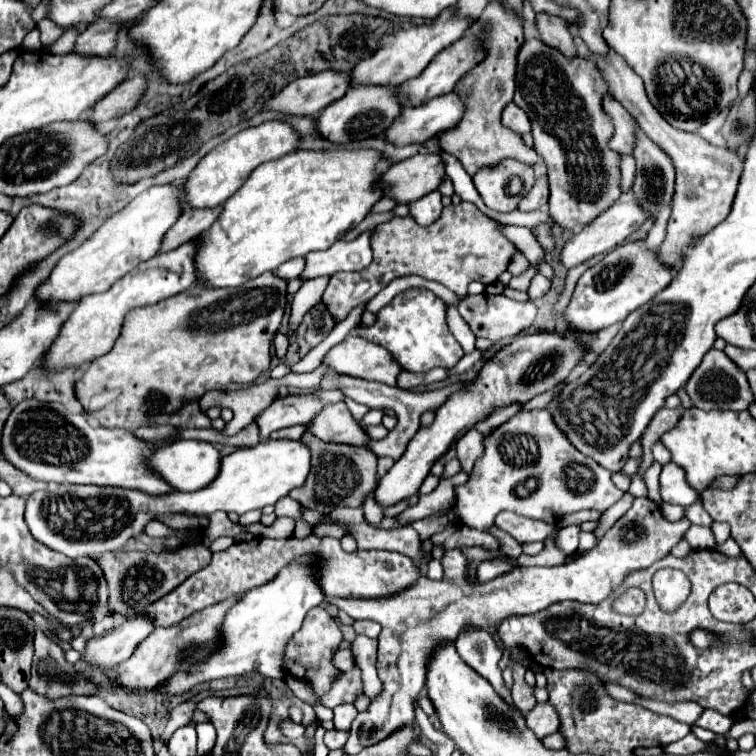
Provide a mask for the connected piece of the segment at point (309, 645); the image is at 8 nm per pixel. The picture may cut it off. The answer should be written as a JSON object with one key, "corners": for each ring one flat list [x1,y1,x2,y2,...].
{"corners":[[320,606,312,608,304,618,302,628,290,638,290,642,284,650,284,664,282,664,284,674,296,676,296,678,308,682,312,692,318,698,324,696,332,688,336,678,340,678,340,670,332,664,332,658,334,658,340,642,342,642,342,632,340,632,340,626,336,624,334,616]]}

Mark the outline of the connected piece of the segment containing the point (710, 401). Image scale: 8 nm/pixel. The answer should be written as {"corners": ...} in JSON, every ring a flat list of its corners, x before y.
{"corners":[[710,350,704,356,704,362,700,364,700,370,692,374,688,380,686,392,692,400,692,404,700,410,748,410,748,406,754,402,754,394,750,390,750,384,746,380,746,372,740,370,736,364,732,364,722,350]]}

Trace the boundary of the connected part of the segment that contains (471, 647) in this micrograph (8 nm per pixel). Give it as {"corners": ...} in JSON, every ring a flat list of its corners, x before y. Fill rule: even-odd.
{"corners":[[472,630,472,634,462,634,458,640,456,640,456,650,460,654,460,658,472,668,476,670,480,676,484,676,492,686,494,690,508,702,512,704,510,700,510,690,504,686,504,680,502,680,502,670,498,668,498,660,500,660,500,650,494,638,484,634,480,630,480,634,476,634]]}

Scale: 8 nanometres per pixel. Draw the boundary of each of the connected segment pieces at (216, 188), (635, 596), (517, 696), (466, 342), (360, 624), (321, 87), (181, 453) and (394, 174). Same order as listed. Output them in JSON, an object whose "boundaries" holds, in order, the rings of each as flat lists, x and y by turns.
{"boundaries":[[[270,120,234,134,228,142,220,144,210,154,206,154,202,162,190,172,184,188,184,198,182,198,184,208,188,206,208,208,208,206,224,204,248,180,248,176,256,166,298,150,298,144,300,138,296,128,292,128,288,122,282,120]],[[628,588,612,602,612,610,626,616,638,616,646,606,646,596,640,588]],[[512,664,512,670,514,670,514,686,512,686,512,700,514,700,514,706,522,712,522,714,528,714,534,706,536,706,536,698,532,694,532,688,524,682,524,668,522,666,516,666]],[[454,304,446,306,446,320,448,320,448,328,450,332,454,334,454,338,460,342,462,350,468,354,474,350,474,342,476,342,476,336,472,334,470,326,464,322,464,318,460,318,458,310]],[[354,620,354,630,356,634,364,634,364,636,370,636,370,638,378,638,382,626,374,620]],[[324,70,290,82,280,94,276,94,276,98,266,102,266,108,284,114,320,114,326,106,340,100,352,86,350,72]],[[178,440,172,446,160,448,156,454,152,454,150,466,162,478,166,478,166,482,170,486,174,486,176,490,196,492,196,490,206,488,218,476,220,460,222,460,220,452,212,444,208,444,208,442,202,442,202,440]],[[416,154,392,164,384,172,382,182,388,186,386,196,400,204,410,204,432,190,438,190,444,178,444,160,440,154]]]}

